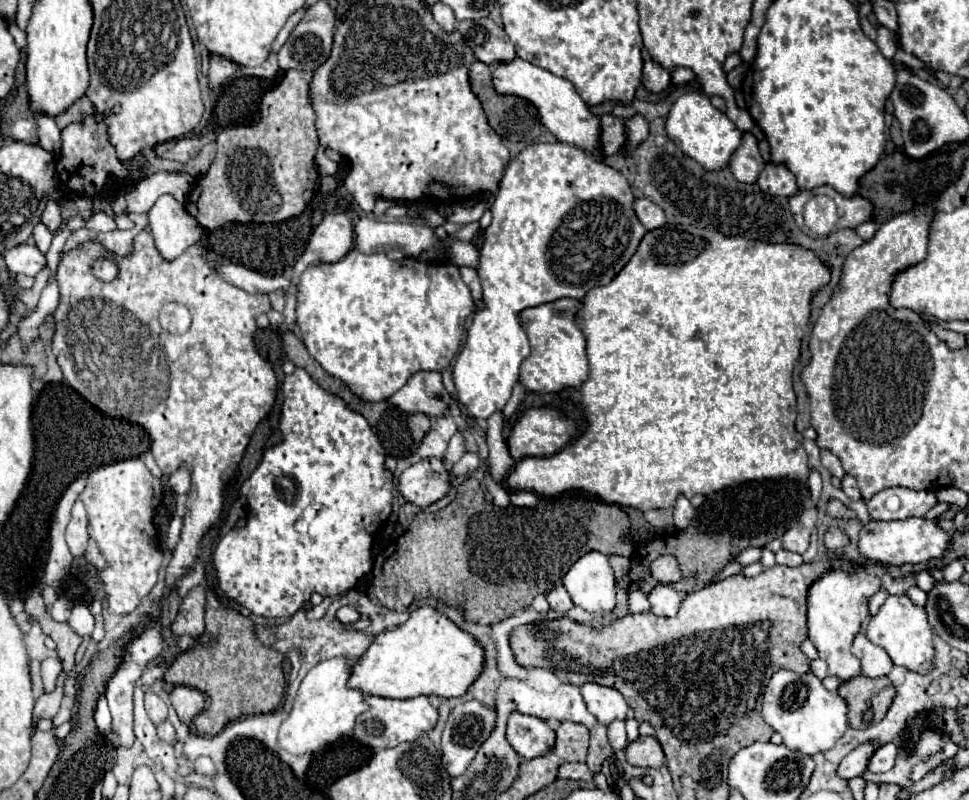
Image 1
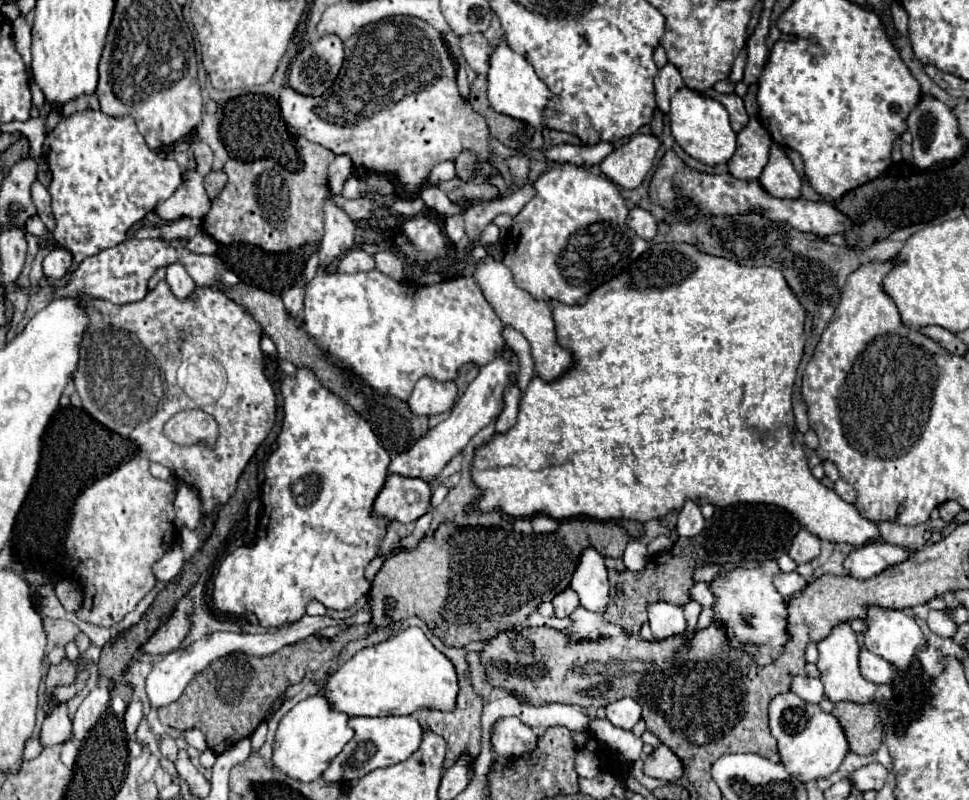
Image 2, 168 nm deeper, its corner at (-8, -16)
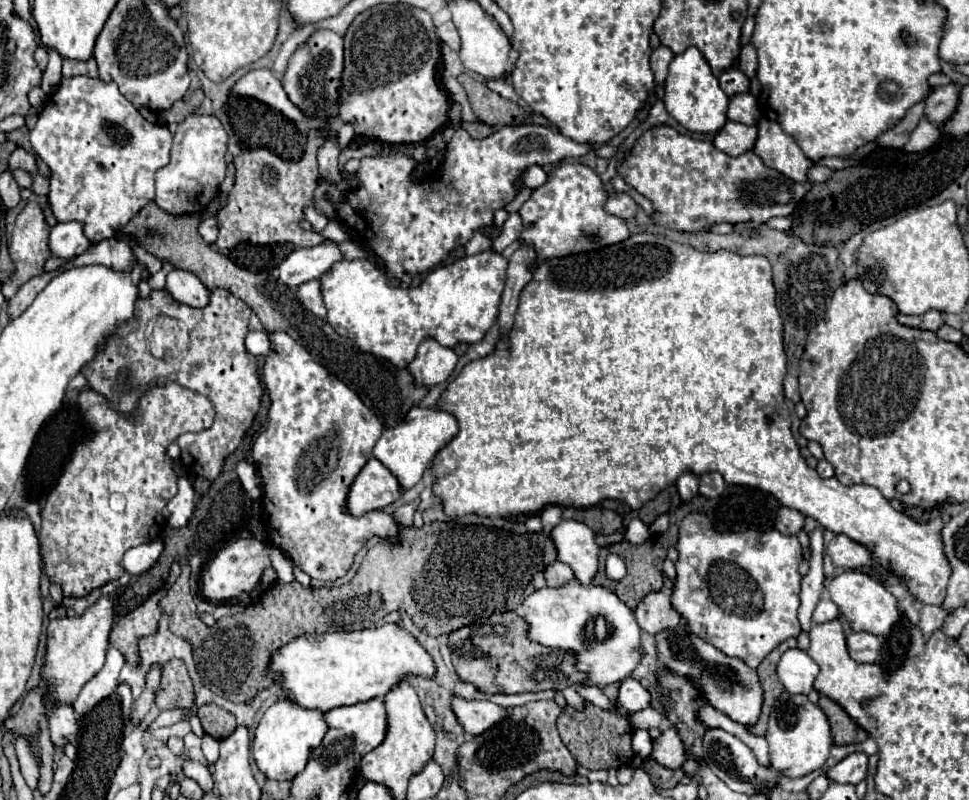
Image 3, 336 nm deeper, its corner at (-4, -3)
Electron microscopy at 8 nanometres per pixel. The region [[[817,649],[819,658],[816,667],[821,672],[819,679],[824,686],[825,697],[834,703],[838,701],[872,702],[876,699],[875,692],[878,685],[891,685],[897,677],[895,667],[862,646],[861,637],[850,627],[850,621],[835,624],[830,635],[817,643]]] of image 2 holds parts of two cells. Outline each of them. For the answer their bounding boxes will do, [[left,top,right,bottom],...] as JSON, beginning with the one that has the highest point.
[[816,621,878,703],[859,646,897,685]]

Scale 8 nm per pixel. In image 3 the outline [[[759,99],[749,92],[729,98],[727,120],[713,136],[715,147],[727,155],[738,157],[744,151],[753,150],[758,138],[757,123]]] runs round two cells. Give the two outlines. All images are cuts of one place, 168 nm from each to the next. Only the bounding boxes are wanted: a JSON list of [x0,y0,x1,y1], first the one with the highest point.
[[727,92,761,125],[713,120,758,157]]

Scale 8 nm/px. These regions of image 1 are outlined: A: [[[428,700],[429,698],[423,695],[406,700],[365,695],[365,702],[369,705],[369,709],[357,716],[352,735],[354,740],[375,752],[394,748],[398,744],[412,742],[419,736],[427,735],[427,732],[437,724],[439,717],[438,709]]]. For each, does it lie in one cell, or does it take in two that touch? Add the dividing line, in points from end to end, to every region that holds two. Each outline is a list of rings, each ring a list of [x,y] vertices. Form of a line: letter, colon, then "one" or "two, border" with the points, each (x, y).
A: one

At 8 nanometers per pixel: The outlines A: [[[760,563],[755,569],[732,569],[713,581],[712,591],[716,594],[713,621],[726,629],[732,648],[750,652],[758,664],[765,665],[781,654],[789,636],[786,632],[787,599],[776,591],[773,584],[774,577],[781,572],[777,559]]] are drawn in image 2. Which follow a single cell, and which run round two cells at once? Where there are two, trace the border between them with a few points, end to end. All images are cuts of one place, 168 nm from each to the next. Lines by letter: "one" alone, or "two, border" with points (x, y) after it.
A: one

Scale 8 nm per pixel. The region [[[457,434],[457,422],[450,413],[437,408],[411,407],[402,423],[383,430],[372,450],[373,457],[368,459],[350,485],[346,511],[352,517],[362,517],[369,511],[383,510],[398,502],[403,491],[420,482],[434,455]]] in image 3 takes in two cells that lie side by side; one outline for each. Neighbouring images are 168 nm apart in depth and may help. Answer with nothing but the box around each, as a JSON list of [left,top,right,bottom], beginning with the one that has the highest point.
[[373,407,458,490],[346,457,401,517]]

